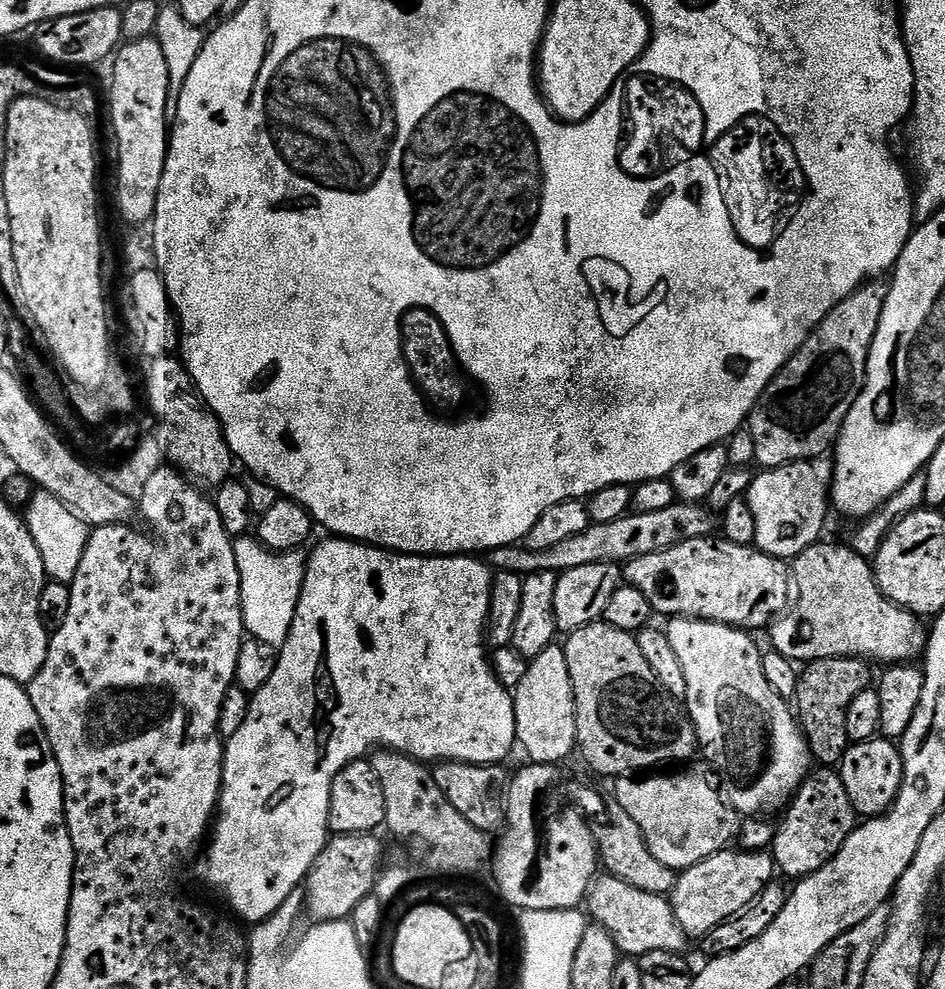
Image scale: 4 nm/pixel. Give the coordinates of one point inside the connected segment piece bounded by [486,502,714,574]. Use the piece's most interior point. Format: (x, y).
(635, 534)

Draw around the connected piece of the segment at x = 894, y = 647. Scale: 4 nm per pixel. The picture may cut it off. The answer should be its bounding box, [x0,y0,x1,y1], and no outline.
[771,543,926,666]

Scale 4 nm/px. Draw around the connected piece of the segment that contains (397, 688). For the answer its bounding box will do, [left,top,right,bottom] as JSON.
[196,538,517,926]

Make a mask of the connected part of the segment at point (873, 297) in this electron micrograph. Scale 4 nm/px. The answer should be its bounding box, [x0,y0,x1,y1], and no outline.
[746,282,889,469]

